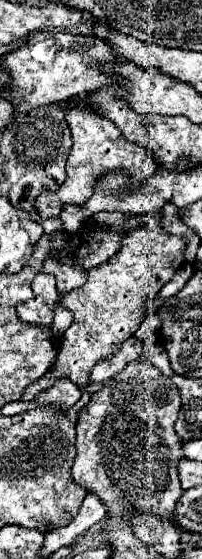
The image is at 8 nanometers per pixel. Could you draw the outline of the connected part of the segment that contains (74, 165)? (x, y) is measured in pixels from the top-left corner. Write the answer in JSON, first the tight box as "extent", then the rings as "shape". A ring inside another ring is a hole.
{"extent":[35,104,153,218],"shape":[[[71,104],[67,108],[63,106],[63,110],[73,134],[73,146],[67,160],[67,180],[61,184],[59,192],[43,192],[43,196],[39,196],[35,206],[41,218],[59,216],[63,204],[85,204],[87,196],[91,196],[97,186],[99,174],[111,170],[125,170],[133,178],[133,184],[129,188],[135,188],[135,184],[143,184],[143,180],[153,174],[153,170],[145,170],[145,164],[149,162],[149,150],[141,148],[141,144],[127,142],[119,128],[115,128],[115,124],[111,124],[111,120],[101,116],[97,110],[79,104]]]}

